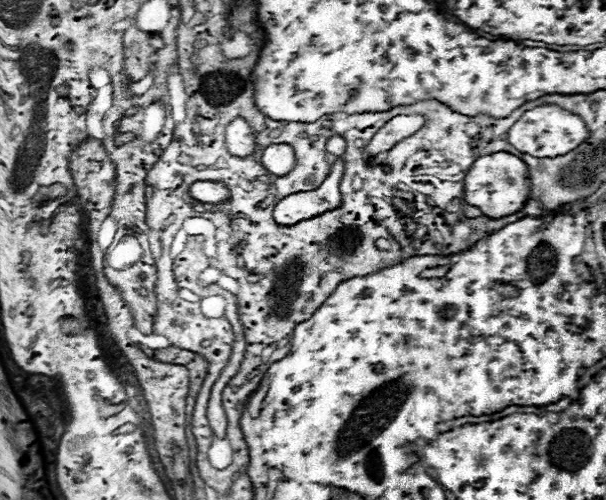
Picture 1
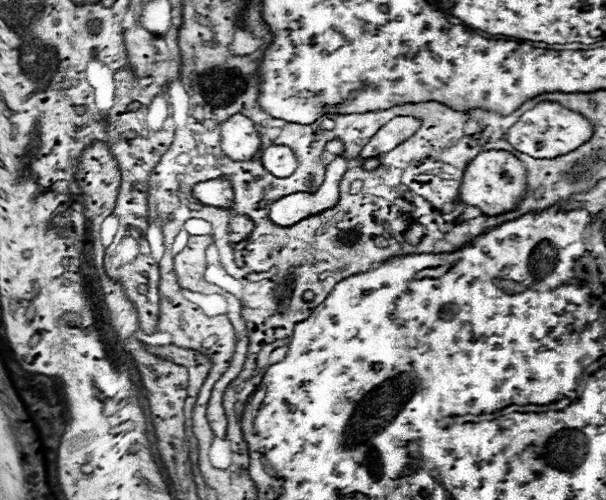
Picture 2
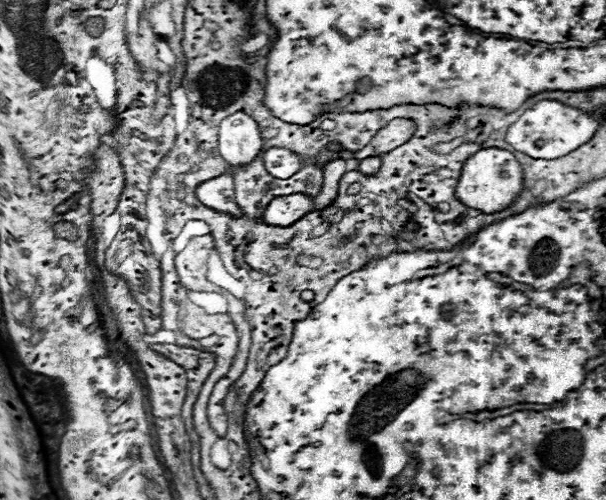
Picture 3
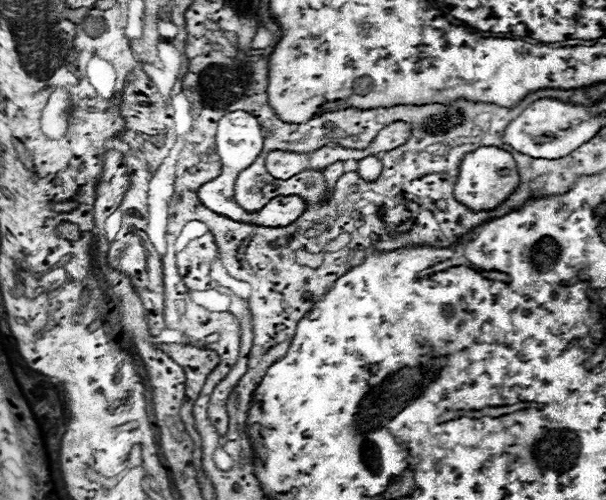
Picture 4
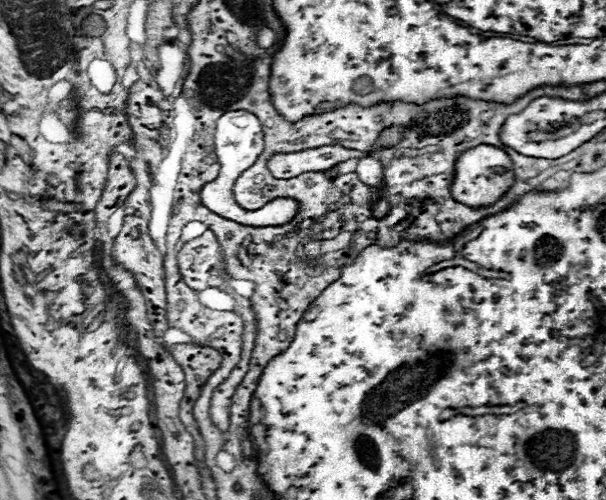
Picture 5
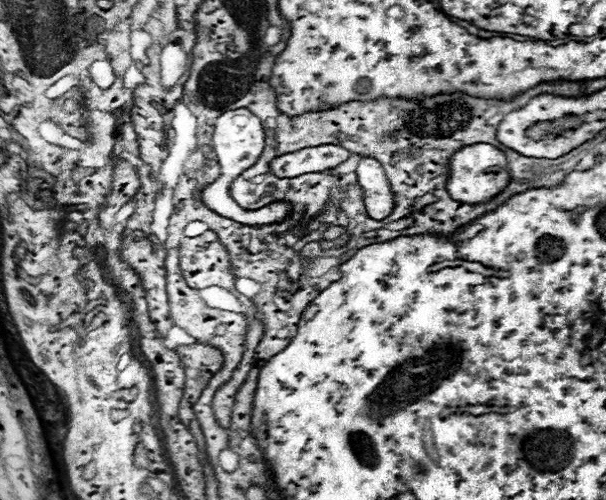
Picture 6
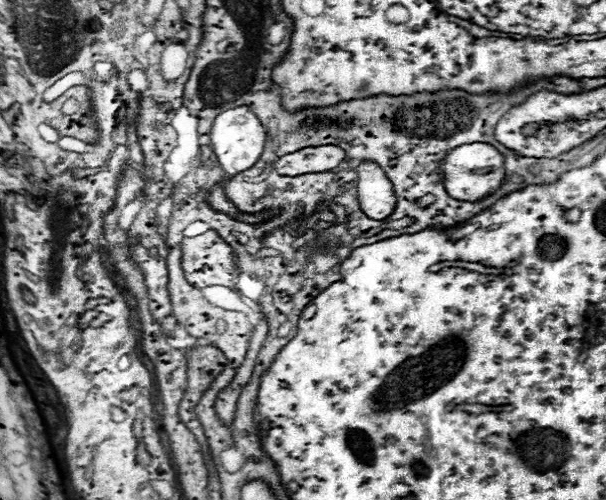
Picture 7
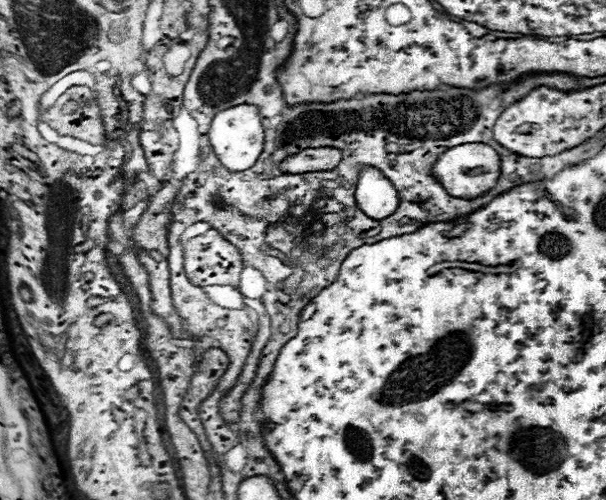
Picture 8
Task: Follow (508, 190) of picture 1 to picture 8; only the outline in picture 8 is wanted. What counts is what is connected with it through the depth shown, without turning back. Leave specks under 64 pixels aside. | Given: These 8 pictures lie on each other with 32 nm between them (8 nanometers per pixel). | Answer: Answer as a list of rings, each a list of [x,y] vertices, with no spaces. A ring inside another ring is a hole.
[[[460,144],[454,148],[448,148],[438,156],[438,160],[432,166],[432,176],[444,186],[444,190],[450,196],[462,196],[462,198],[474,198],[492,188],[500,176],[500,158],[498,154],[486,146],[486,144]]]

